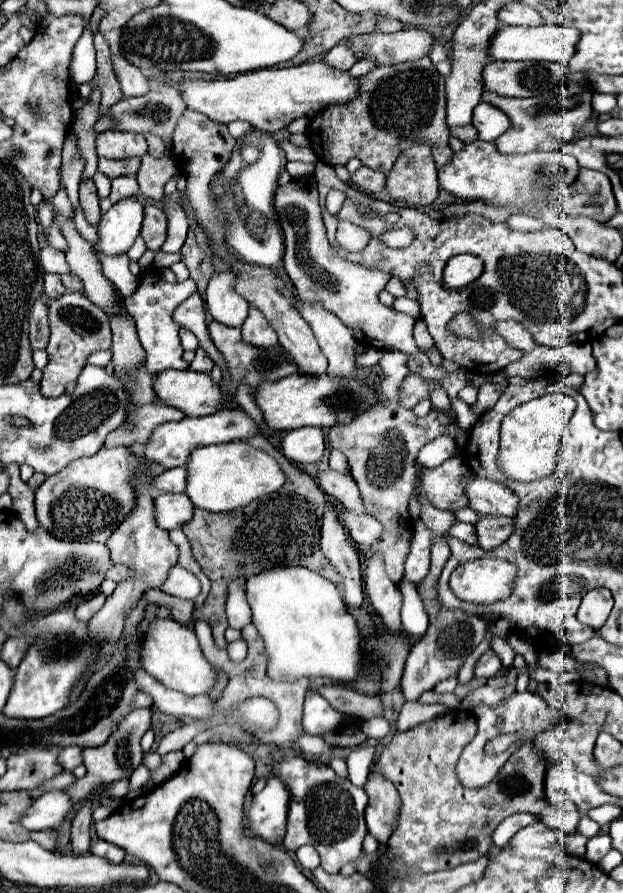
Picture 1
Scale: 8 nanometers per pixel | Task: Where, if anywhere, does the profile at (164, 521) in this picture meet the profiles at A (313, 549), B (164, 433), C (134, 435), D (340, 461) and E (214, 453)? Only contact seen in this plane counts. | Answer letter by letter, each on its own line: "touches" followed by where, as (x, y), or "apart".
A: touches (190, 520)
B: apart
C: apart
D: apart
E: touches (190, 499)

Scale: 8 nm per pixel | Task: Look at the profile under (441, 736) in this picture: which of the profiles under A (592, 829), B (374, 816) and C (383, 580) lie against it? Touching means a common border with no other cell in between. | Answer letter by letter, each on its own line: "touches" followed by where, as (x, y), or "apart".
A: touches (578, 821)
B: touches (399, 801)
C: apart

